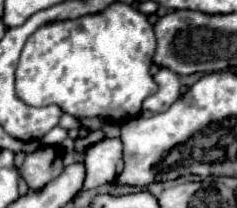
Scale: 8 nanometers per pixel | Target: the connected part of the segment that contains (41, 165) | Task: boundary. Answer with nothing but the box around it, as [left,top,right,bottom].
[20,145,64,191]

